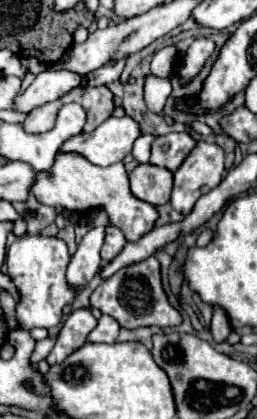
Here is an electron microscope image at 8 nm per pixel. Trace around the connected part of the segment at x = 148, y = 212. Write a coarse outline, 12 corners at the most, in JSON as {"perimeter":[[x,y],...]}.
{"perimeter":[[58,152],[36,172],[40,204],[106,210],[128,242],[158,212],[138,200],[122,162],[108,168]]}

